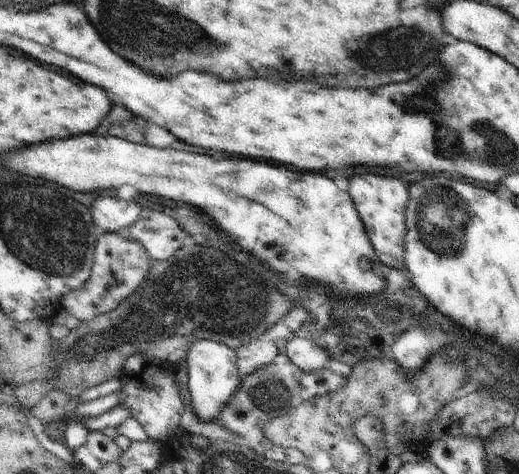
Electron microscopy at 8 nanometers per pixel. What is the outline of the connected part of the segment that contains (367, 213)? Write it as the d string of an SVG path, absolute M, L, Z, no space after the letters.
M356 175L350 179L347 192L354 200L380 263L405 271L405 235L407 232L405 211L410 197L408 185L390 177Z

